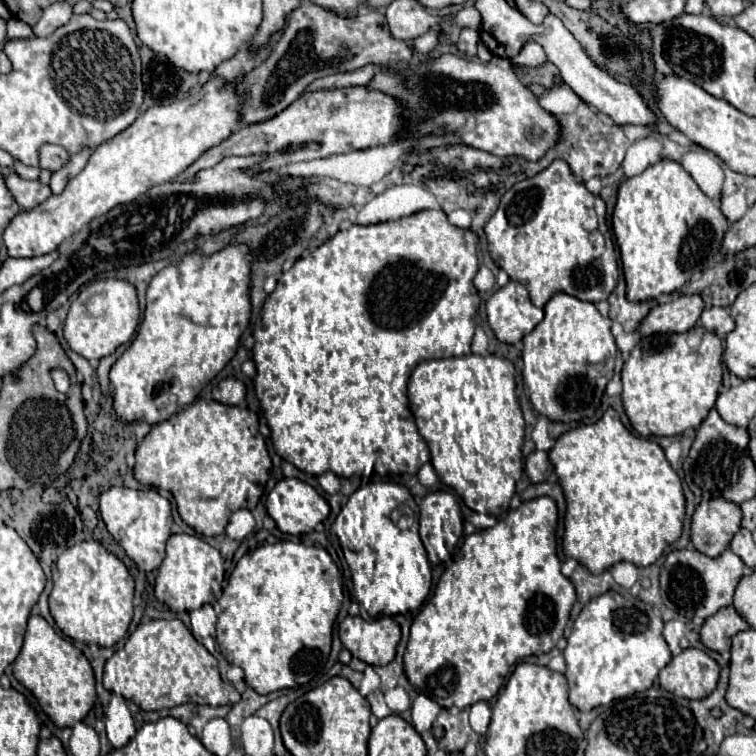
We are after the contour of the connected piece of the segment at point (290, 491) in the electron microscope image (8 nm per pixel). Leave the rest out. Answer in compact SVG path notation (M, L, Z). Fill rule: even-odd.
M298 478L280 480L266 498L268 514L284 534L308 534L330 514L326 498Z

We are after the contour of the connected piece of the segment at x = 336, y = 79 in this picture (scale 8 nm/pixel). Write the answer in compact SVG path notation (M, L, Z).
M368 64L364 68L358 68L354 72L344 74L332 74L326 78L318 78L318 82L312 82L306 92L310 90L334 90L334 88L350 88L350 86L366 86L376 72L374 64Z

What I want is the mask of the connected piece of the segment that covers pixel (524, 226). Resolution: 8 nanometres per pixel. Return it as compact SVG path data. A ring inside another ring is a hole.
M554 160L546 170L532 178L516 182L500 200L496 214L486 226L488 250L492 260L506 270L510 280L520 282L528 288L534 306L544 308L544 304L556 292L570 294L578 300L600 302L610 296L618 282L618 262L614 252L614 242L606 224L606 204L600 196L588 192L582 182L578 182L564 160Z

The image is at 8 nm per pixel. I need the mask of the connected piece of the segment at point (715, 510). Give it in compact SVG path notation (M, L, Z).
M724 498L702 502L692 516L692 542L696 550L700 550L710 558L720 556L730 546L730 540L734 538L734 534L740 530L740 520L742 520L742 510L734 502L726 502Z

